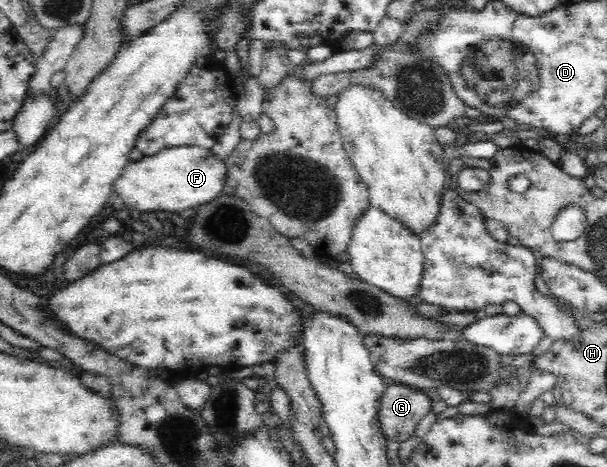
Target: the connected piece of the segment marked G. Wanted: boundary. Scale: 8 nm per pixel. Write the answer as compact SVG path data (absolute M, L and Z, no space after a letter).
M386 386L378 402L378 430L387 442L403 444L415 436L419 422L431 412L435 397L413 387Z

